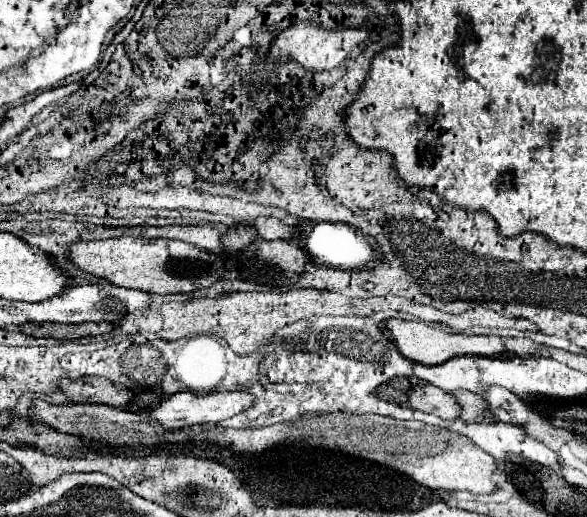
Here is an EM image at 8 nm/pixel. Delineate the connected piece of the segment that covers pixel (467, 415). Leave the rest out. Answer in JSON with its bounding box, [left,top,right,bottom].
[452,389,494,421]

